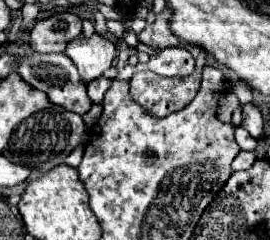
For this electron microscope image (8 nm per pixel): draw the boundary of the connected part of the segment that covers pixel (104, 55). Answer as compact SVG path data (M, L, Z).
M94 33L92 37L80 35L74 41L70 41L70 45L66 47L66 55L78 67L82 81L88 83L88 81L100 77L112 65L116 47L112 41L104 39L98 33Z

